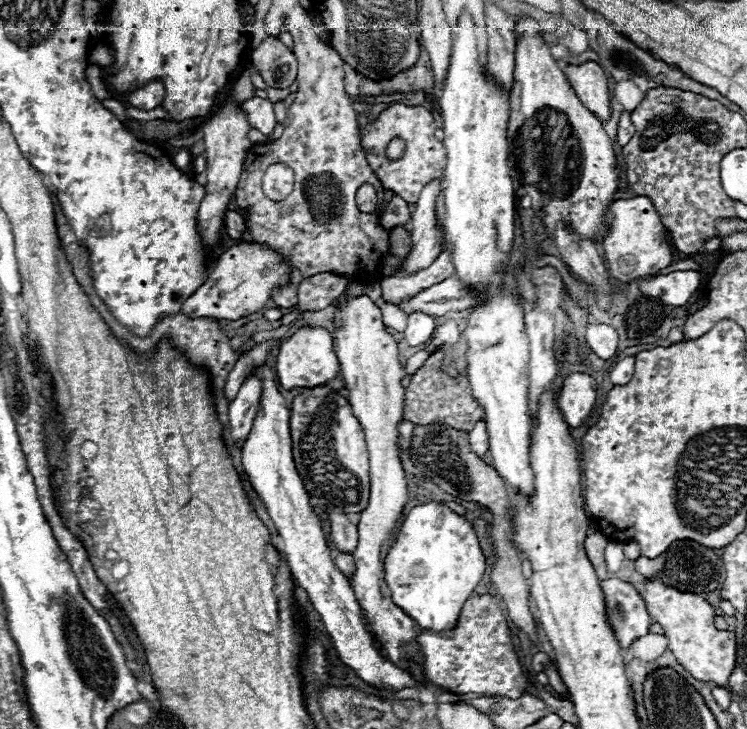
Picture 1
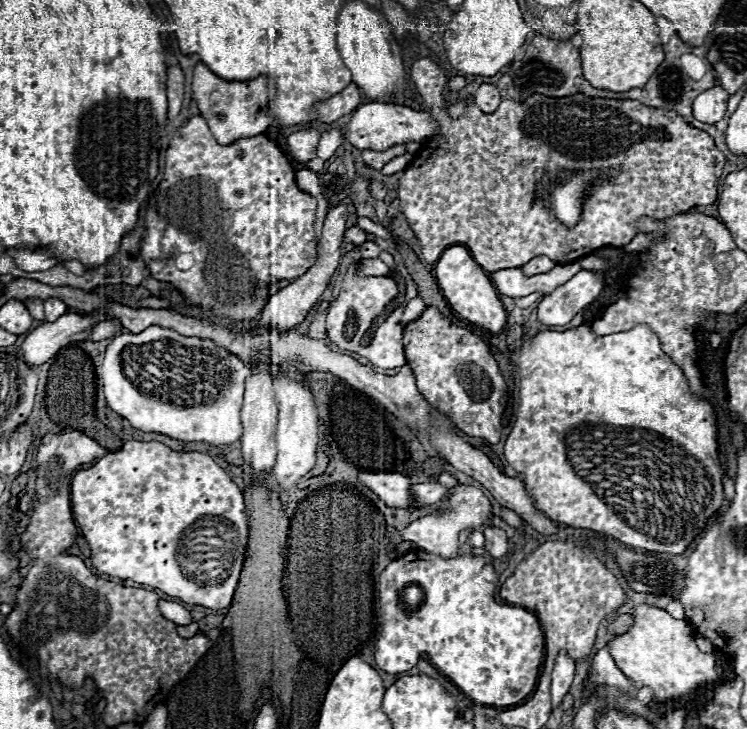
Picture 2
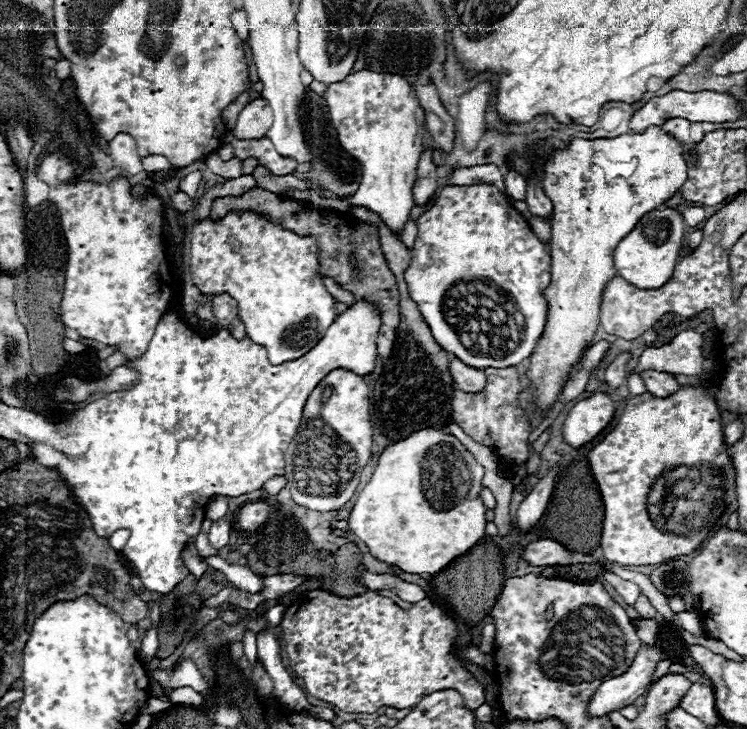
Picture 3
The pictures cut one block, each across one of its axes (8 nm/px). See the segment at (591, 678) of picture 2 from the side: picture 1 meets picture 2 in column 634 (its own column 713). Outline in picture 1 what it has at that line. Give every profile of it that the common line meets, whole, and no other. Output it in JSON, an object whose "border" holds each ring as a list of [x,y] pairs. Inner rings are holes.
{"border":[[[710,684],[710,694],[714,696],[714,700],[718,702],[718,706],[724,710],[724,712],[728,712],[728,708],[730,708],[730,692],[728,690],[724,690],[724,688],[718,688],[718,686],[714,686]]]}

